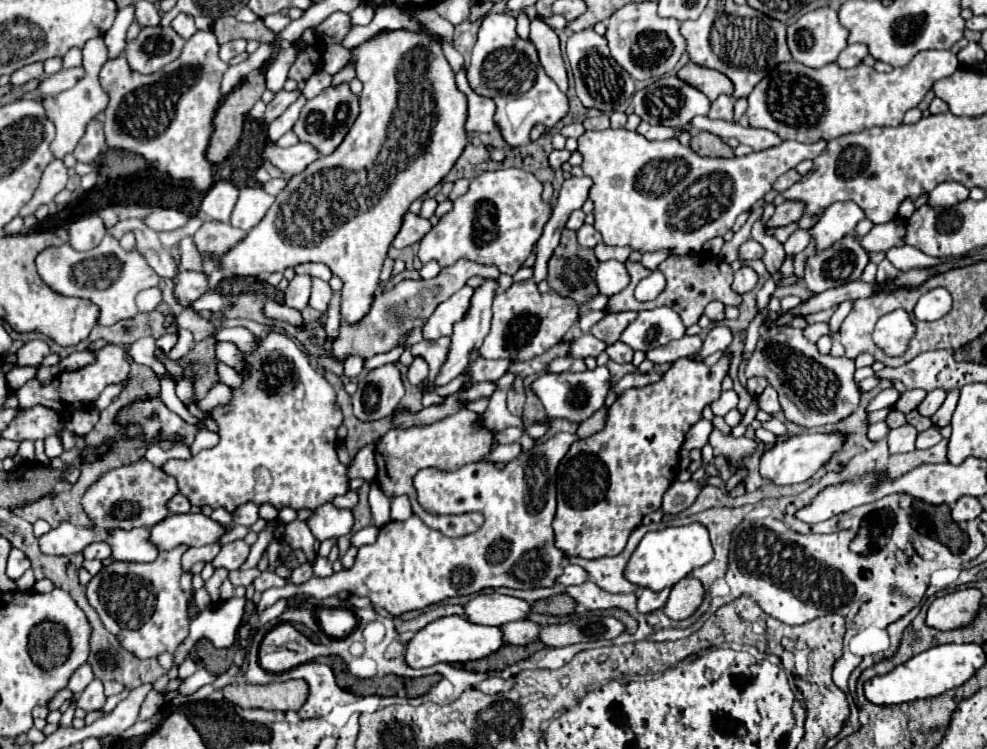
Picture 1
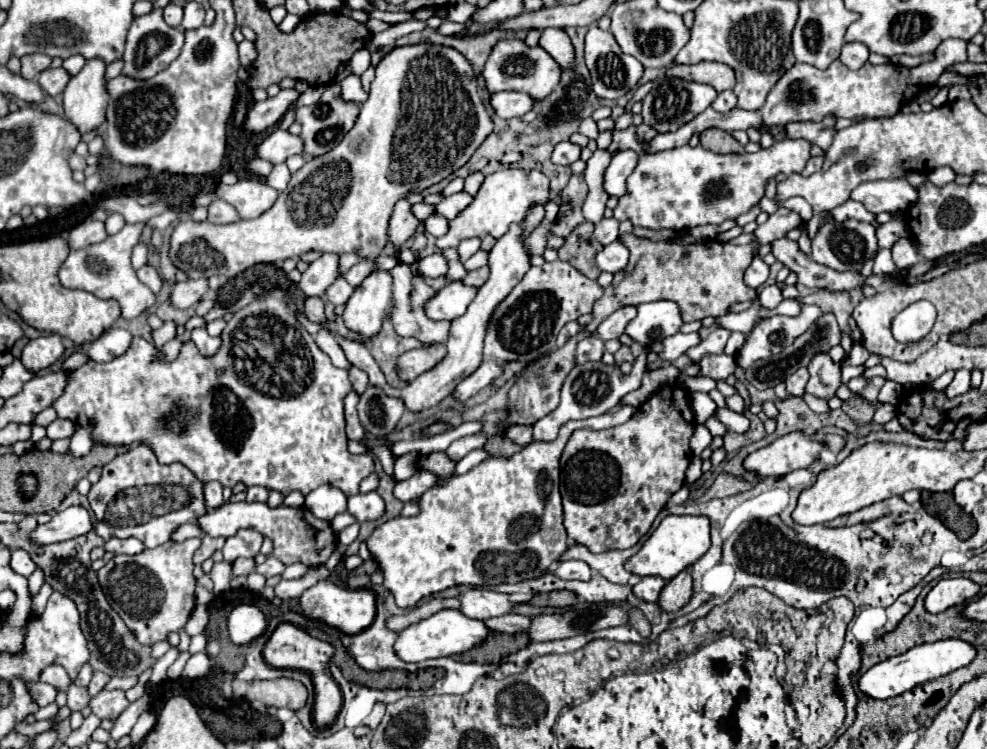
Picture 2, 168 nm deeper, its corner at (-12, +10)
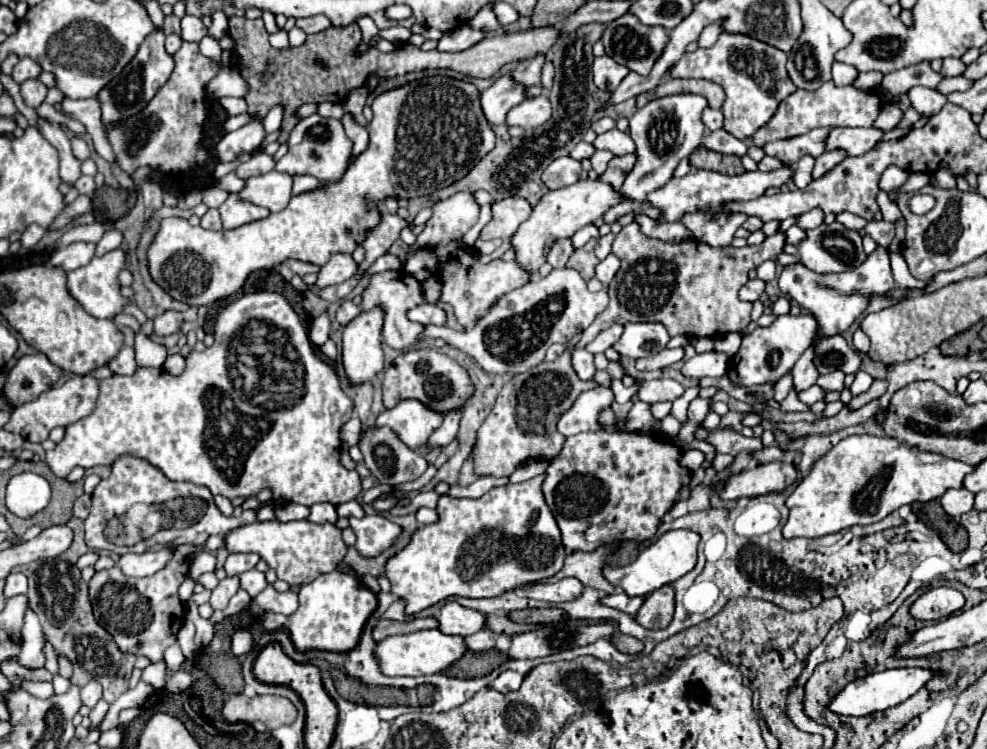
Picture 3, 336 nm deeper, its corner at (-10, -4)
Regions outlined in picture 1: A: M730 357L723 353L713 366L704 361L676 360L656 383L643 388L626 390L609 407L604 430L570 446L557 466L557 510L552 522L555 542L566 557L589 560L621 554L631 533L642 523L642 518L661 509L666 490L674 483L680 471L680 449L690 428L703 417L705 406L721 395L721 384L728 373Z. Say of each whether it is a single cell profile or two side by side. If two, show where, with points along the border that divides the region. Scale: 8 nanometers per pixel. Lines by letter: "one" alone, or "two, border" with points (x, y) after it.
A: one

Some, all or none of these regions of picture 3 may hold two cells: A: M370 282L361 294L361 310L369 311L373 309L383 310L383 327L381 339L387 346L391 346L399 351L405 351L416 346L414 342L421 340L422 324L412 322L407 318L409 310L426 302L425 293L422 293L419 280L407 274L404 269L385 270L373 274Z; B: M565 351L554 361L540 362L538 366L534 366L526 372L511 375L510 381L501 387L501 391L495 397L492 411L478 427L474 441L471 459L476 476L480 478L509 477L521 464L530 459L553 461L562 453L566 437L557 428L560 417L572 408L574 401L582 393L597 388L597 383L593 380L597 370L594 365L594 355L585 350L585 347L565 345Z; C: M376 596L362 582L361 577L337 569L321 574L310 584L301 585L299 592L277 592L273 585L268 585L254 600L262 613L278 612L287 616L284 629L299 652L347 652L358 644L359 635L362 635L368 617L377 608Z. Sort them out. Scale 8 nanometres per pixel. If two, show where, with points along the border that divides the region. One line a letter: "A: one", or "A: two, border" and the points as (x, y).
A: one
B: two, border (566, 352), (570, 355), (570, 364), (574, 372), (581, 379), (592, 379)
C: two, border (297, 592), (297, 606), (287, 617)

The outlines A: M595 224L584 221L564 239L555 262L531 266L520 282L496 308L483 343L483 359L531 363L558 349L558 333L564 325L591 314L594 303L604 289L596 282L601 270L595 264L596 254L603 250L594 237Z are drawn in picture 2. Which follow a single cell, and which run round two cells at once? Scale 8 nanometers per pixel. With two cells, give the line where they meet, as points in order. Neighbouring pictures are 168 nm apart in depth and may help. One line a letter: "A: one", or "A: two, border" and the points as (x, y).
A: two, border (558, 259), (567, 261), (587, 277), (595, 280)

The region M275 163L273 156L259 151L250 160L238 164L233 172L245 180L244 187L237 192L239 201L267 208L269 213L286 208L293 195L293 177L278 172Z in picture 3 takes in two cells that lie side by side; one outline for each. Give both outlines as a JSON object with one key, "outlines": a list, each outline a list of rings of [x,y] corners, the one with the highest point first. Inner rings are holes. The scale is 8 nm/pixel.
{"outlines":[[[[259,151],[250,160],[238,164],[238,167],[233,172],[236,173],[238,178],[246,181],[250,176],[266,174],[266,172],[275,169],[275,163],[273,156]]],[[[272,169],[266,174],[250,176],[237,195],[239,201],[267,208],[269,213],[273,213],[286,208],[293,195],[292,187],[293,177]]]]}

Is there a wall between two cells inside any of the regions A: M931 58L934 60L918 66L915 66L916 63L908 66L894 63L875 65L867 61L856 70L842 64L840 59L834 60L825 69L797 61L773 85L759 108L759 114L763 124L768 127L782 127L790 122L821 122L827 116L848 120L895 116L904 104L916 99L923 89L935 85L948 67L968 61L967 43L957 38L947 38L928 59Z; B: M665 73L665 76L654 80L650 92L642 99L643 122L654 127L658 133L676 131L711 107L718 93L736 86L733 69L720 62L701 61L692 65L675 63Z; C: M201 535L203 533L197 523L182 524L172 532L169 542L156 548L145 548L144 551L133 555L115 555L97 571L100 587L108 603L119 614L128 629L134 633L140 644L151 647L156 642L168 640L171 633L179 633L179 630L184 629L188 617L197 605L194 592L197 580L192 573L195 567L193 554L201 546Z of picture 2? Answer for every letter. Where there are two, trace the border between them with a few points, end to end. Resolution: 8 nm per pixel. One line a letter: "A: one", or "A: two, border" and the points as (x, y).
A: one
B: two, border (665, 76), (682, 77), (691, 81), (707, 83), (717, 93)
C: two, border (200, 537), (188, 537), (179, 542), (169, 541)

